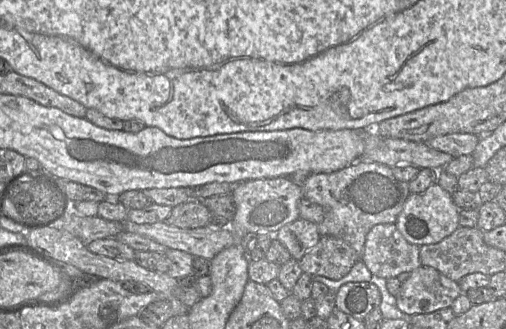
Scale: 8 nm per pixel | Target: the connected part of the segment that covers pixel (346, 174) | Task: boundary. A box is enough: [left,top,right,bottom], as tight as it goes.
[301,160,411,260]

